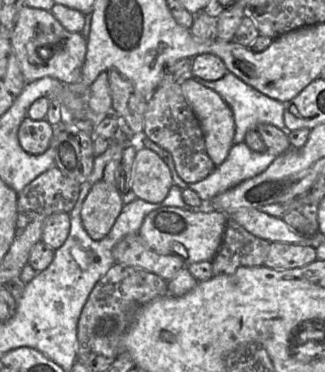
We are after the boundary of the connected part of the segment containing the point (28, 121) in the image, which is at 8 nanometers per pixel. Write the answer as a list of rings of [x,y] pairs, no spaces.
[[[28,116],[21,122],[18,140],[21,147],[29,154],[40,155],[50,146],[54,136],[54,126],[46,119],[33,120]]]

